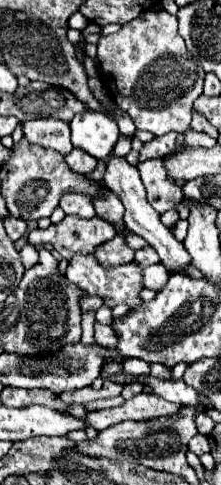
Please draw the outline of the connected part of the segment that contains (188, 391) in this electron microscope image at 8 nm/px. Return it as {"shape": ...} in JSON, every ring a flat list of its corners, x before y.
{"shape":[[147,377,141,379,141,383,153,387,153,393,157,393,159,397,171,401,171,403,179,403,179,405,197,405,197,391,193,391,193,387,189,387,183,379,171,379,171,381,161,381,155,377]]}

